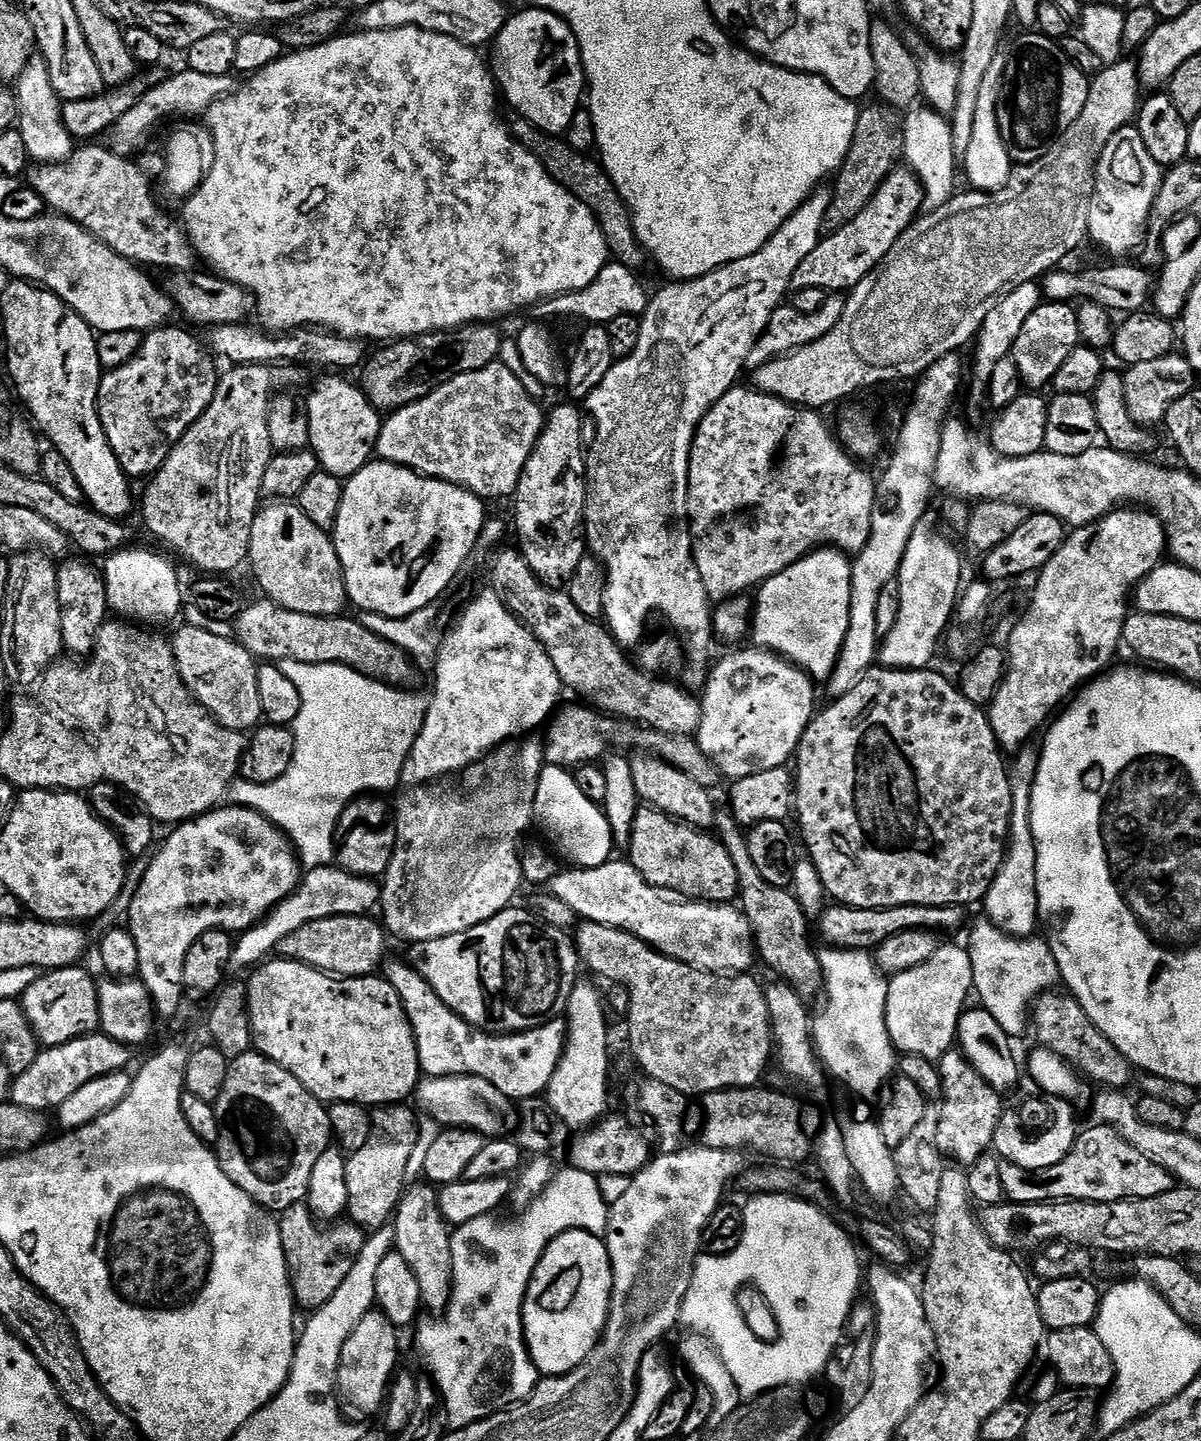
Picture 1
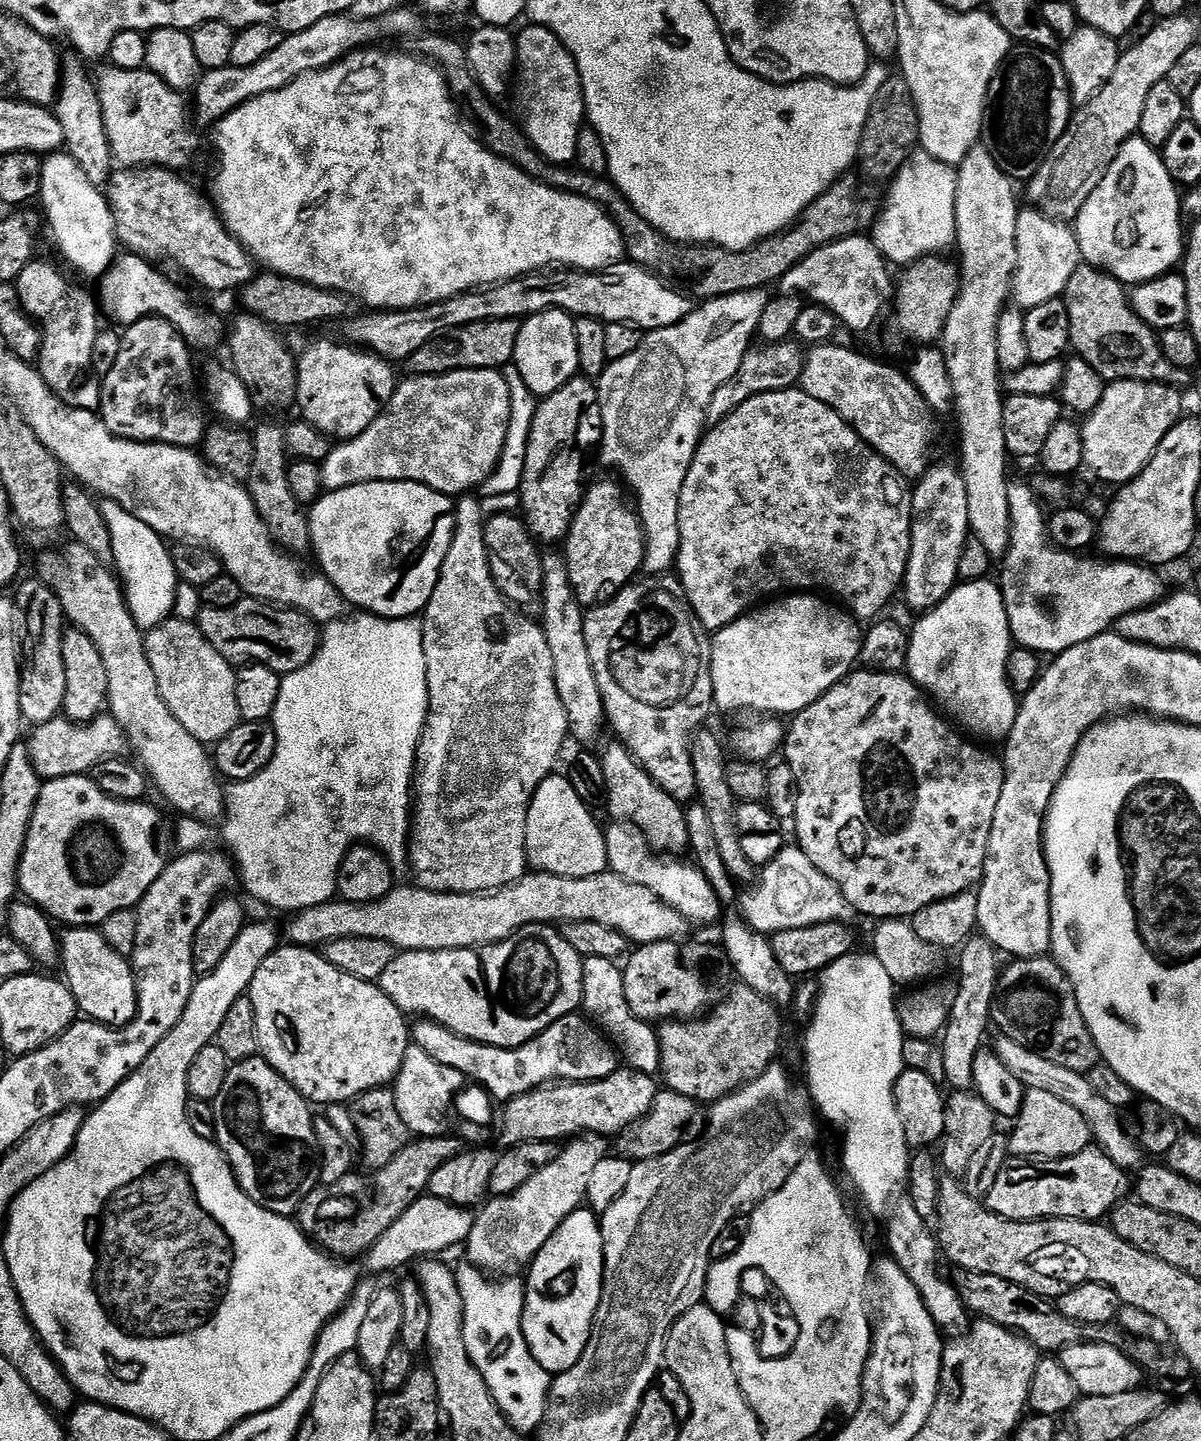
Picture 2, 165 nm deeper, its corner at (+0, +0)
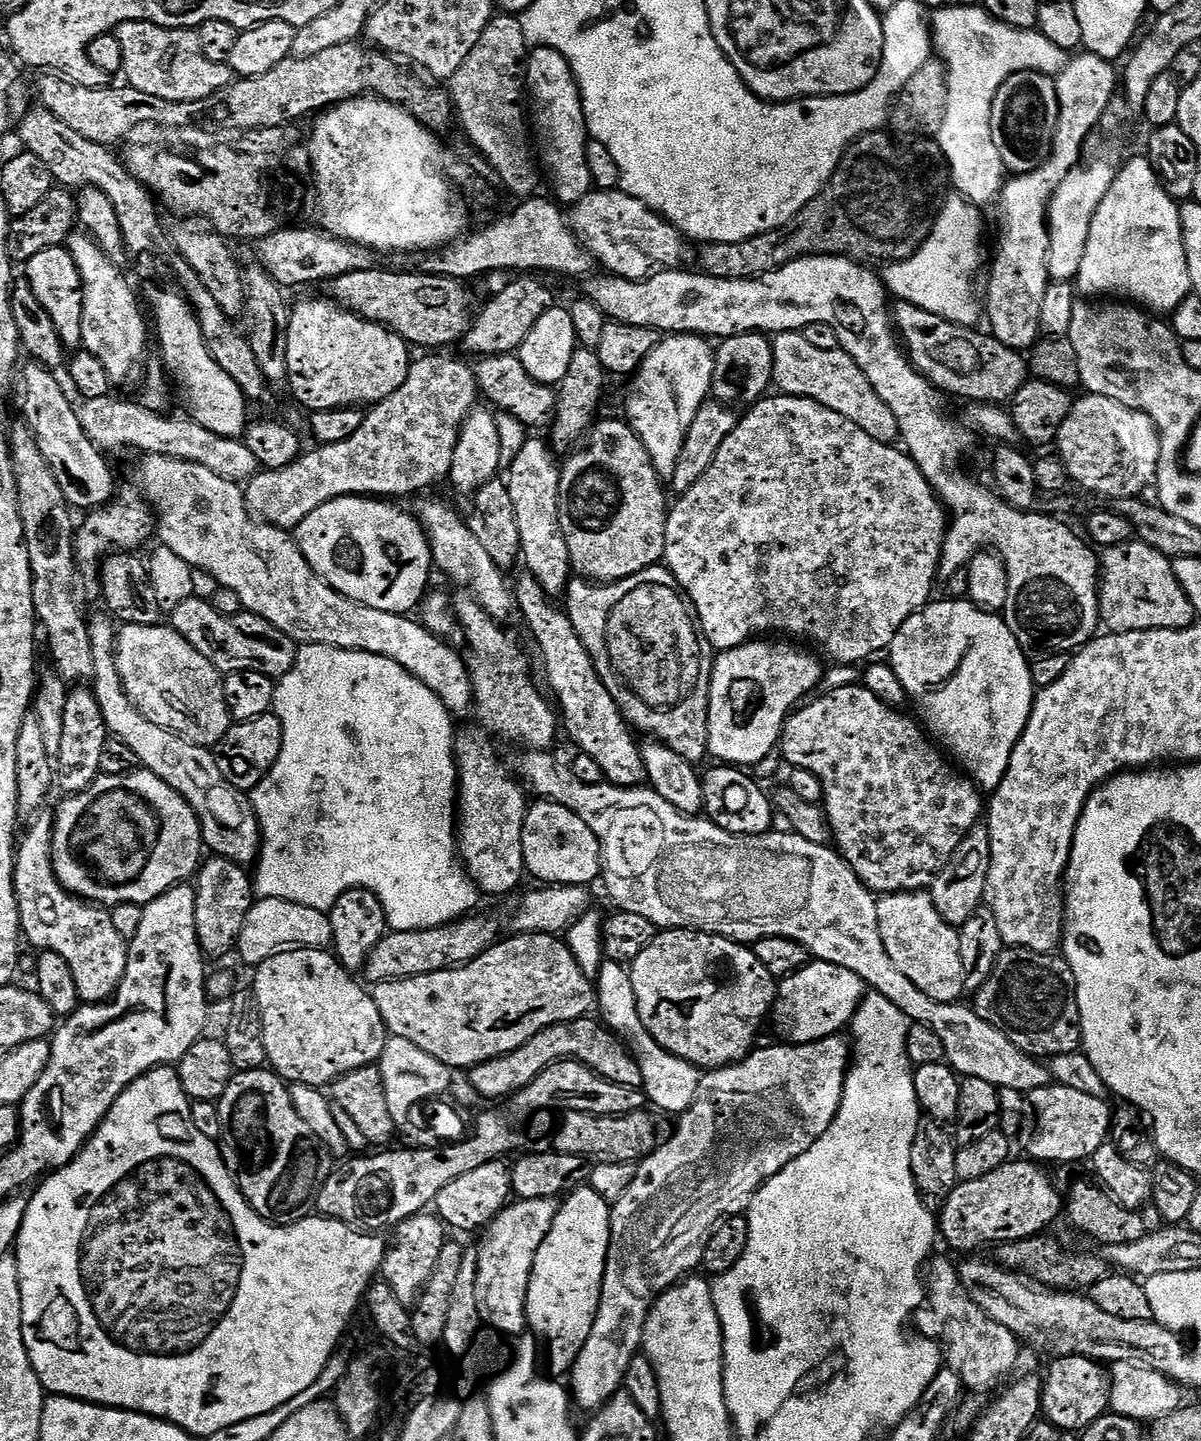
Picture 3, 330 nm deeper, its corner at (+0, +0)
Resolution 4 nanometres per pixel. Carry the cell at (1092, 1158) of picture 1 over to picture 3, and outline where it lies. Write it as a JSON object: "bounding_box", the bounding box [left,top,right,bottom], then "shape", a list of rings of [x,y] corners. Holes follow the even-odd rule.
{"bounding_box":[938,1159,1062,1254],"shape":[[[1009,1159],[1008,1163],[998,1166],[998,1170],[990,1170],[983,1178],[962,1180],[956,1189],[946,1198],[938,1212],[938,1232],[952,1248],[957,1248],[964,1254],[972,1254],[979,1244],[999,1246],[1018,1240],[1028,1240],[1032,1236],[1039,1236],[1045,1231],[1047,1224],[1052,1224],[1062,1216],[1062,1192],[1052,1185],[1052,1180],[1043,1172],[1039,1163],[1031,1159]]]}

